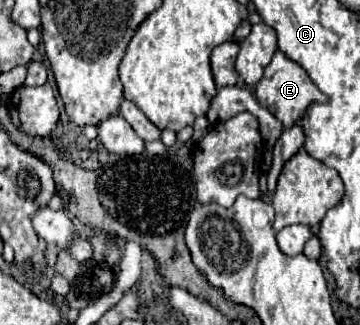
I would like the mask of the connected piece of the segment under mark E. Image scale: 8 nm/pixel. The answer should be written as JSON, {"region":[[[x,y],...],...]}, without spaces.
{"region":[[[279,50],[275,52],[273,60],[265,68],[263,78],[255,84],[255,96],[263,108],[267,108],[271,114],[275,114],[283,122],[285,128],[293,126],[313,102],[327,102],[325,96],[319,92],[319,88],[311,82],[307,72],[297,62],[291,62],[291,58],[287,58]]]}

